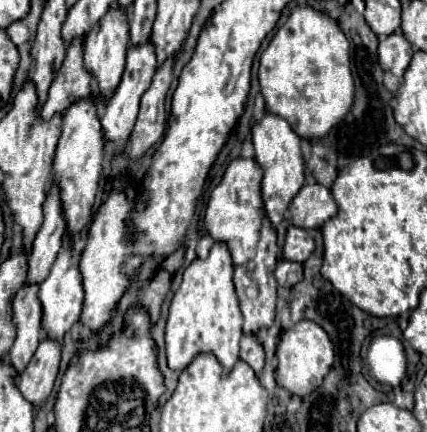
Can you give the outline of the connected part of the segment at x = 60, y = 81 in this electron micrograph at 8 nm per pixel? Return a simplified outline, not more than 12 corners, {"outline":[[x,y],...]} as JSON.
{"outline":[[83,41],[67,47],[41,119],[49,121],[91,95]]}

